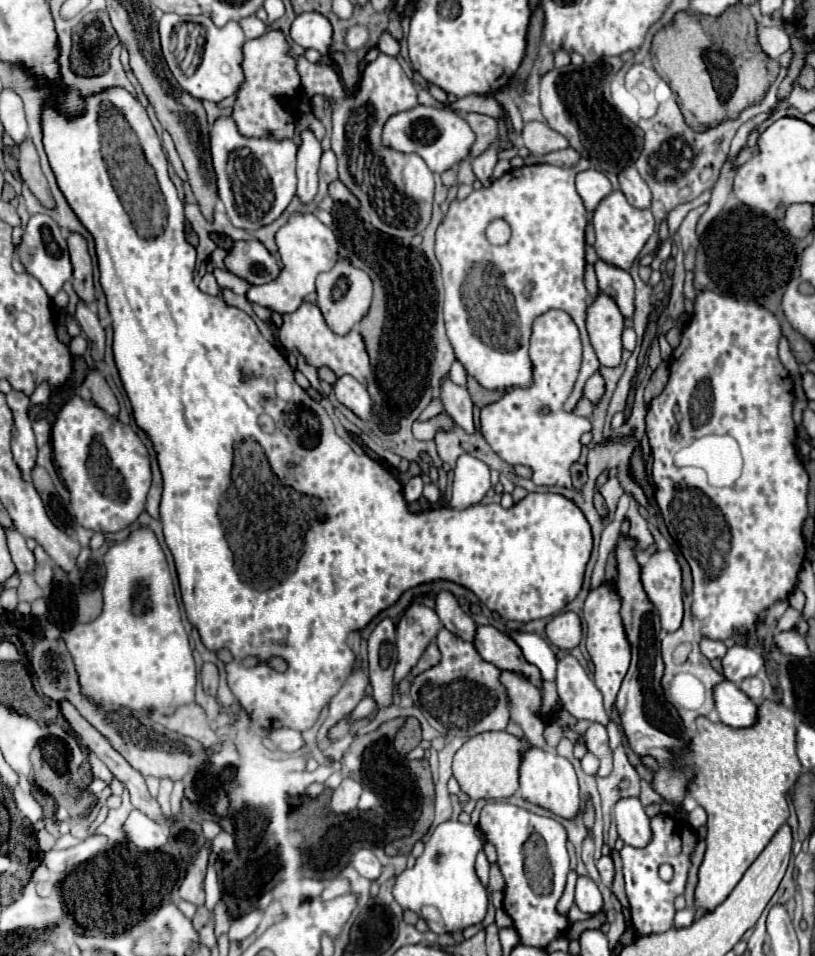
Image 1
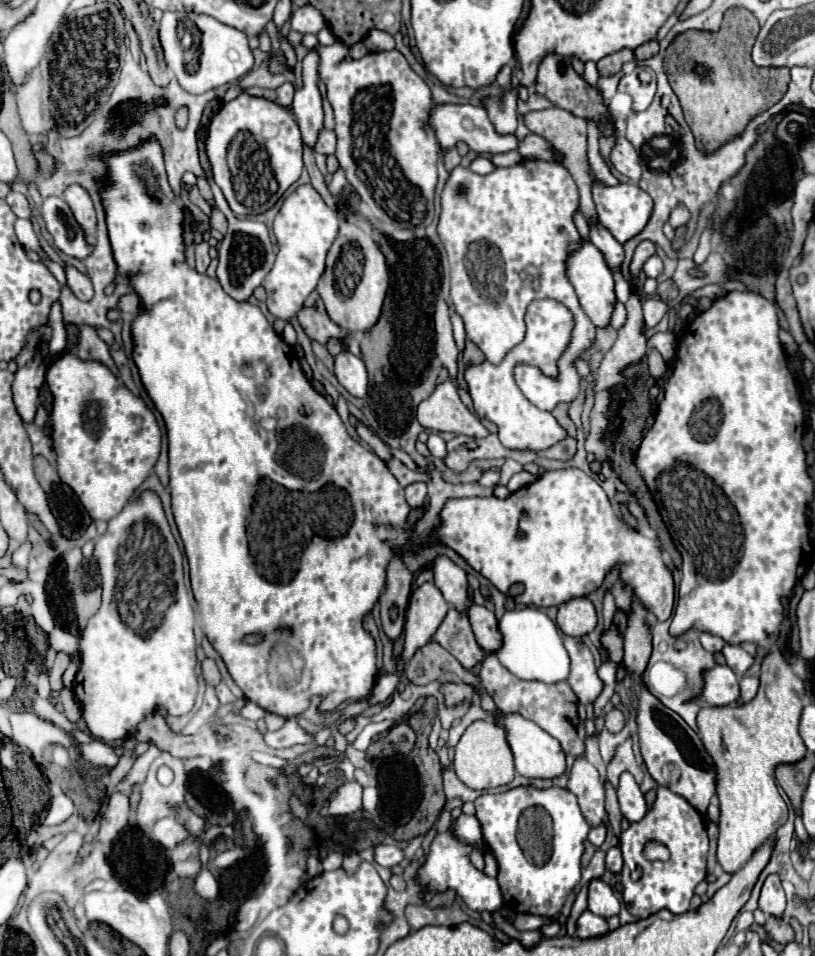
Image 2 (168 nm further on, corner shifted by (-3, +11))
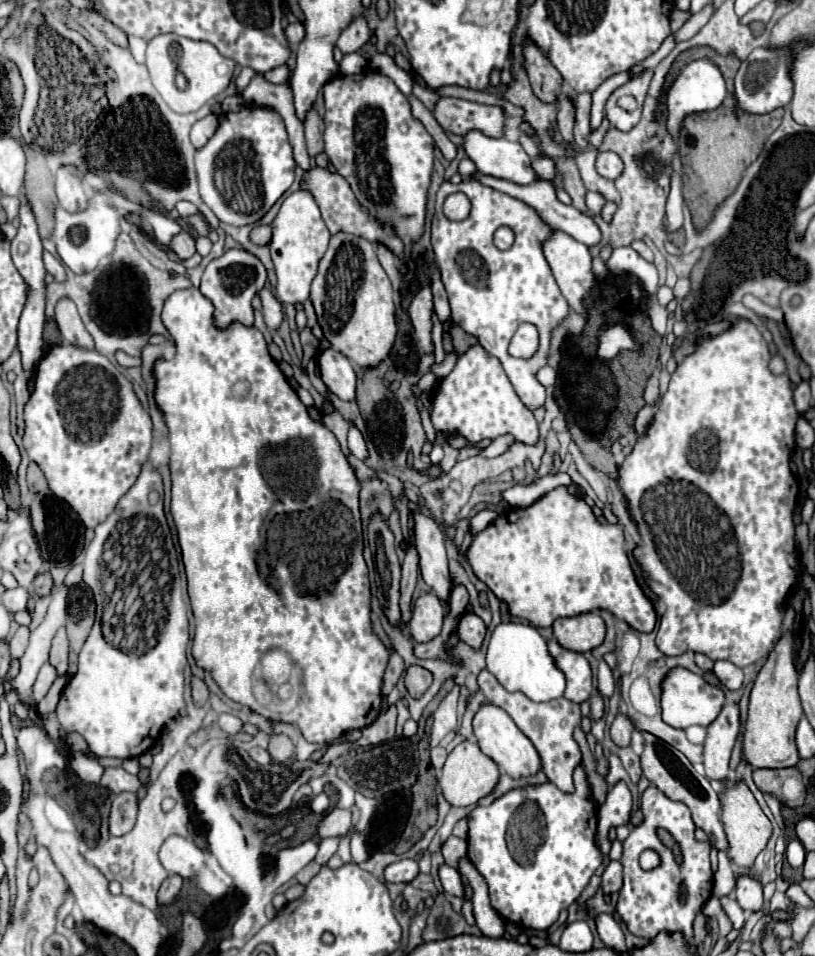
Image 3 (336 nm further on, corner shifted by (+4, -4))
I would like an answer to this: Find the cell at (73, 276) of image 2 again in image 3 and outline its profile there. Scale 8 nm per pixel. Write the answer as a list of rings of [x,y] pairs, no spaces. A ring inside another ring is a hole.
[[[43,253],[43,261],[45,261],[45,269],[47,269],[47,273],[51,273],[53,277],[55,277],[55,281],[57,283],[63,283],[65,281],[65,267],[63,267],[63,263],[57,259],[57,257],[53,257],[51,253]]]

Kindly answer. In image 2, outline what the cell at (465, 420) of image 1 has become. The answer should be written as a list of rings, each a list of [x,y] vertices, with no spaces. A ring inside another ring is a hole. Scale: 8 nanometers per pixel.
[[[440,298],[436,300],[436,312],[434,312],[434,330],[436,330],[436,356],[440,362],[448,368],[448,374],[452,380],[456,380],[456,358],[458,358],[458,348],[452,338],[452,324],[450,324],[450,314],[446,302]]]

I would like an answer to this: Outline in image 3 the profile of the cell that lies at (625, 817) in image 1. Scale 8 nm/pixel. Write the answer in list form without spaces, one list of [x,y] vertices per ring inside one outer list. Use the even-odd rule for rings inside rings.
[[[623,781],[609,789],[607,801],[599,807],[597,821],[597,837],[595,837],[601,852],[607,855],[611,849],[608,832],[611,827],[627,825],[631,817],[631,791]]]

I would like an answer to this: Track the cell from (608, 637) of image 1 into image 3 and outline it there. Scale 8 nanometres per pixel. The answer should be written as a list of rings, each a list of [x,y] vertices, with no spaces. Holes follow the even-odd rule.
[[[597,691],[595,695],[591,695],[589,703],[591,703],[591,721],[601,719],[603,717],[603,697],[601,697],[601,693]]]

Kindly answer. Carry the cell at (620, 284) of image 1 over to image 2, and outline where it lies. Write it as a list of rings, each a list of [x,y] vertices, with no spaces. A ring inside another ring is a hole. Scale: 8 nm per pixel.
[[[600,222],[590,224],[590,240],[604,254],[608,266],[612,270],[620,270],[620,264],[622,264],[622,258],[624,258],[624,250],[622,250],[620,242],[608,232],[608,228],[604,228]]]

